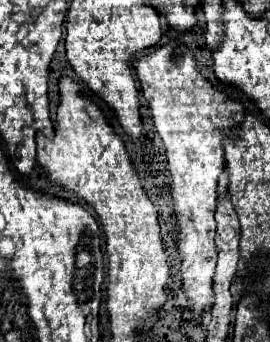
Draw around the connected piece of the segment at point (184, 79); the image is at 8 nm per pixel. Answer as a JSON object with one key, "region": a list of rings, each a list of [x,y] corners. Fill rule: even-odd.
{"region":[[[170,41],[136,59],[132,65],[142,85],[144,99],[152,111],[156,131],[166,147],[172,199],[176,219],[182,229],[178,239],[178,249],[182,255],[182,285],[190,299],[188,307],[196,313],[196,317],[200,317],[200,313],[214,303],[212,277],[218,259],[214,245],[214,211],[218,175],[224,167],[222,137],[228,135],[230,127],[240,123],[244,107],[240,99],[230,97],[200,73],[192,49],[184,43]]]}

